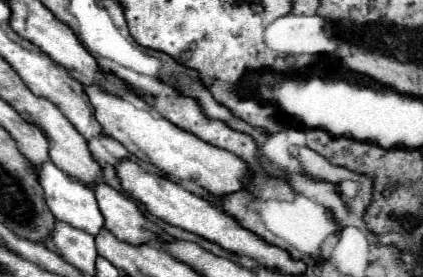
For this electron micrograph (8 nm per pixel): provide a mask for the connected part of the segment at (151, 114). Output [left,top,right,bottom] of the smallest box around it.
[83,84,249,196]

